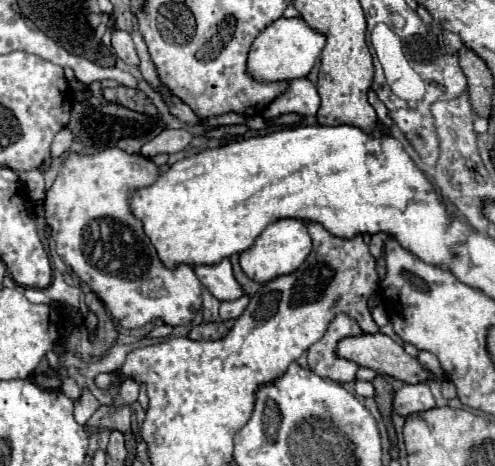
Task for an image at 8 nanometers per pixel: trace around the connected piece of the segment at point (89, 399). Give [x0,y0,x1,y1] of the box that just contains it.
[74,390,100,424]

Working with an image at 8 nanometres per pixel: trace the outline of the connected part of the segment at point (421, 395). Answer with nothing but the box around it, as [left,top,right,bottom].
[394,384,434,416]

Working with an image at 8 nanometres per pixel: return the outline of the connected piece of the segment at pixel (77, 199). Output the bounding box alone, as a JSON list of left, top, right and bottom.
[44,148,202,328]

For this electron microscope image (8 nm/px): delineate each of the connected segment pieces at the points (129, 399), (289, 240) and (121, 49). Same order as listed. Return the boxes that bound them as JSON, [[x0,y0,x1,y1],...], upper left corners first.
[[114,380,140,408],[240,218,312,284],[112,30,138,66]]

